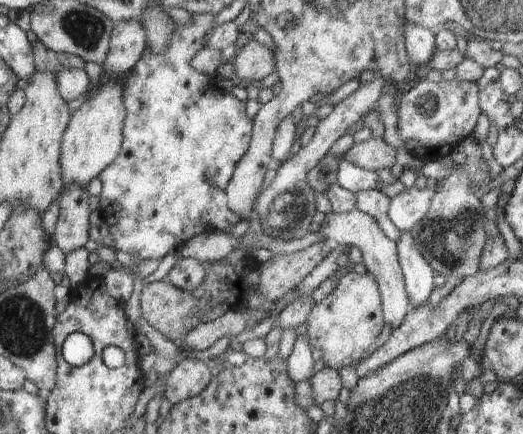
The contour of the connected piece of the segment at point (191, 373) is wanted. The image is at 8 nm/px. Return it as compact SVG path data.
M187 356L169 373L164 397L172 404L199 395L211 381L212 375L203 360Z

